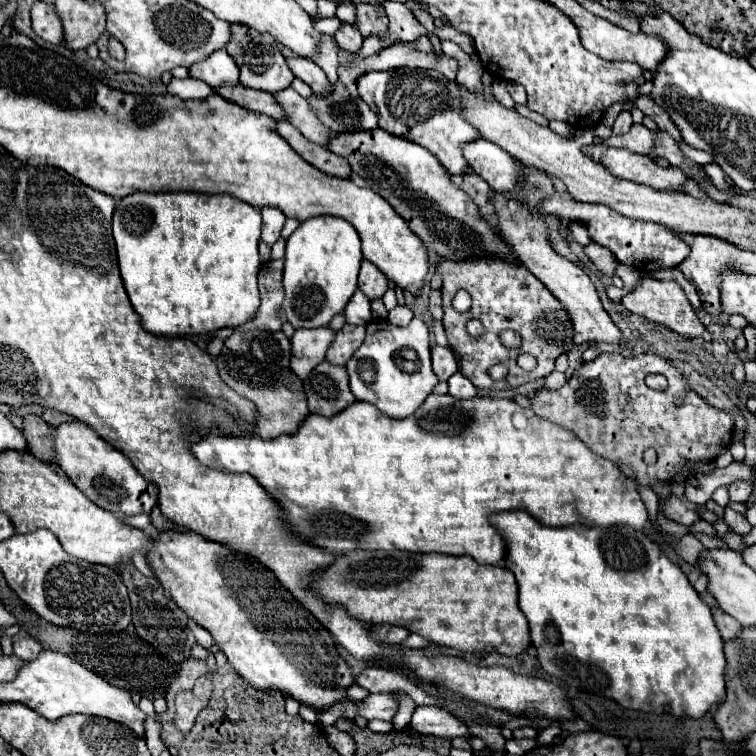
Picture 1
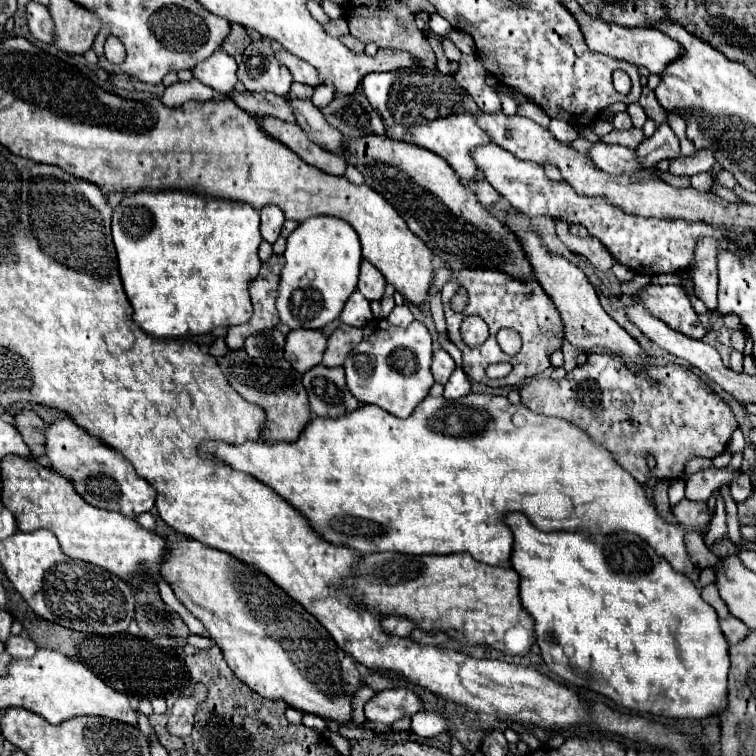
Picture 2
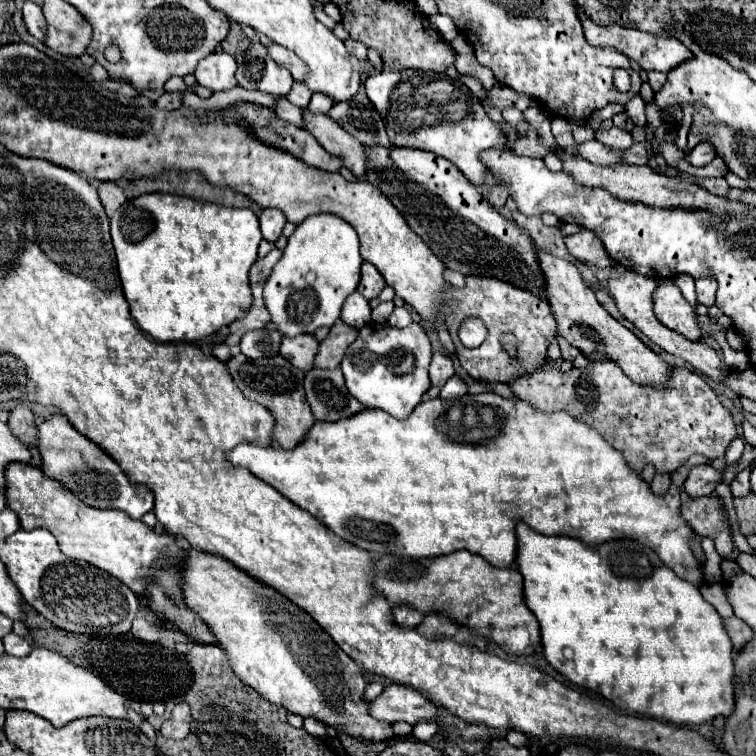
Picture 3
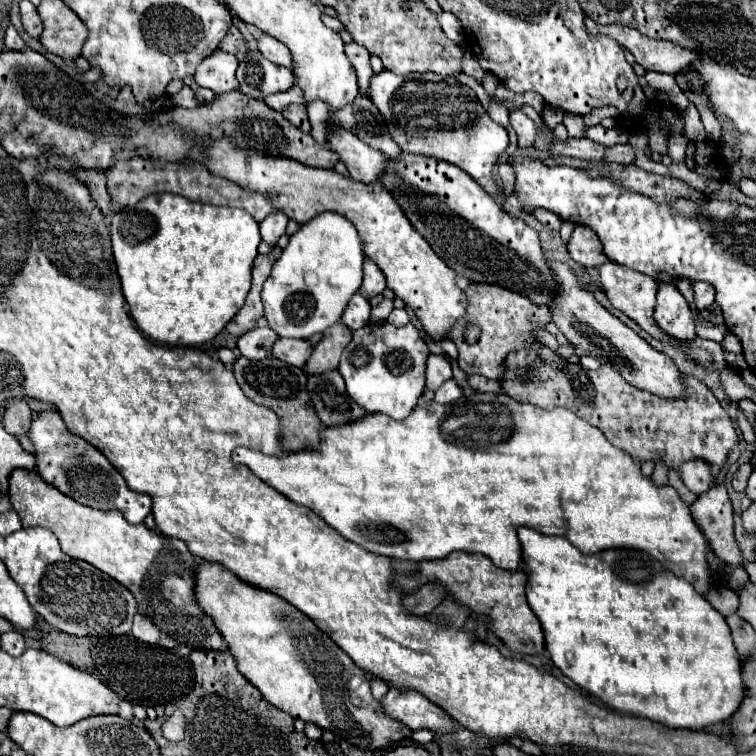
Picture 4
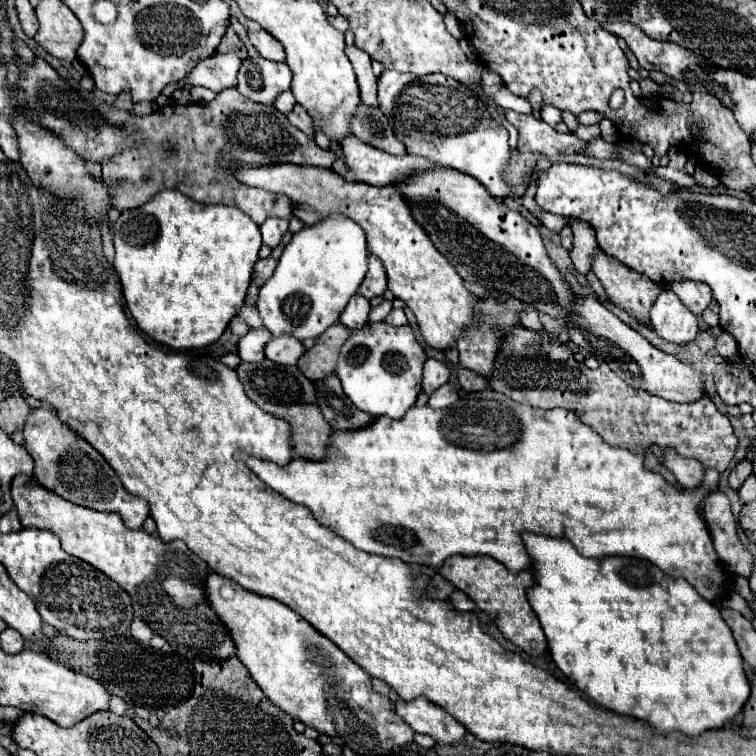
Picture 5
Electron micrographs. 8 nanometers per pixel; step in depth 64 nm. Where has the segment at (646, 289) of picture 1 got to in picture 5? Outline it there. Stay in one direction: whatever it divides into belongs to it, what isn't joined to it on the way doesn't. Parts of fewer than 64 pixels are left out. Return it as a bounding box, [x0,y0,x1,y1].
[650,286,698,344]

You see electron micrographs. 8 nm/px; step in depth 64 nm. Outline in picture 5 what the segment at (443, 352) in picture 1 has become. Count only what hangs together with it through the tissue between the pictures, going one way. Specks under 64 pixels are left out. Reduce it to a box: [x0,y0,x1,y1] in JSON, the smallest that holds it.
[422,358,450,394]

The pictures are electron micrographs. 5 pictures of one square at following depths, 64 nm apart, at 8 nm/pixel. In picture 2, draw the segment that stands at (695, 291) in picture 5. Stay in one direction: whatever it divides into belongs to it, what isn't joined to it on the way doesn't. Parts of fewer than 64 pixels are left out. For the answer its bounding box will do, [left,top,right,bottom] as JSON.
[686,238,736,310]

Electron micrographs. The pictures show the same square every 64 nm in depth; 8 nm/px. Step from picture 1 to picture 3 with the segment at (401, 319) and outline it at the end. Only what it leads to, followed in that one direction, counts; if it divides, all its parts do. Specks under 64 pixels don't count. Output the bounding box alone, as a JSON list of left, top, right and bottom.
[388,308,412,326]

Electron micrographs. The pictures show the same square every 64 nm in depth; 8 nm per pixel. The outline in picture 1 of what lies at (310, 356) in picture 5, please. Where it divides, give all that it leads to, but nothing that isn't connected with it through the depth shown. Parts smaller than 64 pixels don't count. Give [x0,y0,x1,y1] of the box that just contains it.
[326,324,366,366]

